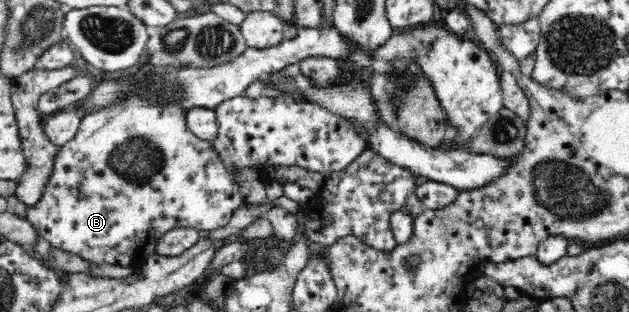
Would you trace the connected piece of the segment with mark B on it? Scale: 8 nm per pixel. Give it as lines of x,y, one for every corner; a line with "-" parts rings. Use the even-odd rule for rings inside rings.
133,95
128,99
123,99
120,104
111,105
106,109
93,109
82,117
77,134
59,148
59,152
56,153
52,165
52,174
39,202
27,207
24,216
33,226
39,238
46,240
50,246
73,253
90,263
131,267
138,271
143,268
146,260
151,255
157,253
157,243
167,232
179,228
194,229
199,232
221,229
227,226
235,210
242,205
244,205
244,199
241,197
239,186
232,178
232,174
230,174
225,163
221,161
216,148
212,145
212,142
195,136
187,128
185,113
175,105
169,105
169,103
166,105
157,103
155,105
155,103
149,103
149,101
139,99
137,95

